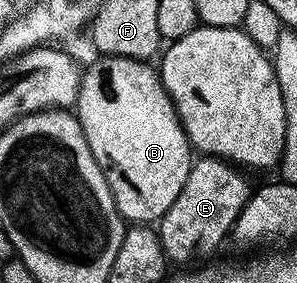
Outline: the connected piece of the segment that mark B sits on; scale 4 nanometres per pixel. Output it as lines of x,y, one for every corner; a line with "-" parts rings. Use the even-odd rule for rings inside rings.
103,55
95,59
97,61
89,69
87,66
83,70
74,106
84,138
86,143
90,143
90,151
94,151
94,159
98,159
98,167
102,167
102,175
106,175
106,183
110,183
110,195
114,197
114,203
125,222
159,222
160,217
170,211
170,203
178,199
178,191
182,191
186,175
190,175
194,150
184,134
172,96
166,91
159,72
153,66
151,69
148,61

